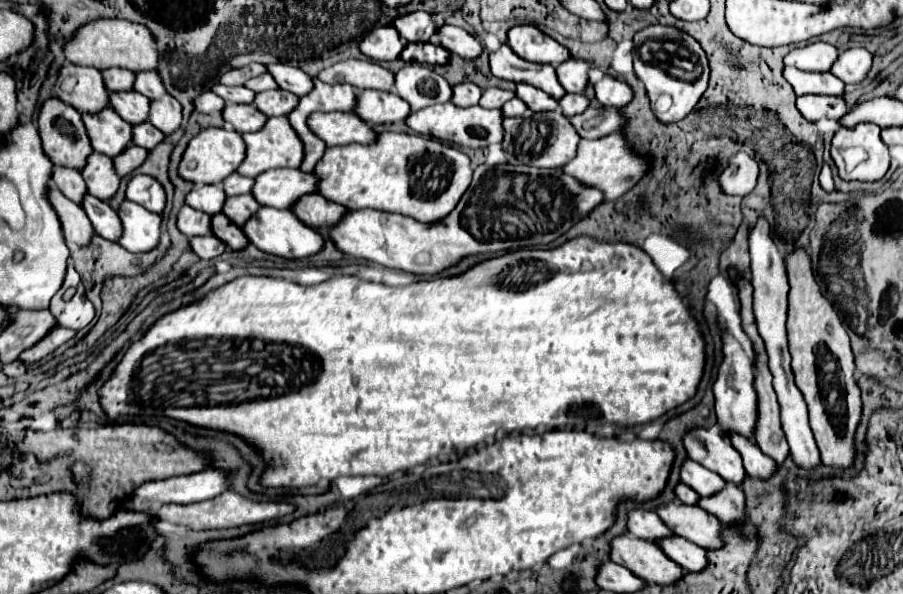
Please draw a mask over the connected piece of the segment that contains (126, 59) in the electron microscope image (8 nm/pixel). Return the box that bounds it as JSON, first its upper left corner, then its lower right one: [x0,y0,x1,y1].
[64,18,160,72]

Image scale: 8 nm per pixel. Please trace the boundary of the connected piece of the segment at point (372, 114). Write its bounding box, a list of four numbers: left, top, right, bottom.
[354,90,410,124]

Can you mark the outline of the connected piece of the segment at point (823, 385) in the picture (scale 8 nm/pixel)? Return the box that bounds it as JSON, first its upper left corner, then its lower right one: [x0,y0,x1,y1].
[786,248,862,468]

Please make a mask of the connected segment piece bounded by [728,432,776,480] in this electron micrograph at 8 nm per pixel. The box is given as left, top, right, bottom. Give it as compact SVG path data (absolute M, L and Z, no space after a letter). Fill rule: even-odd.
M730 432L728 440L740 452L742 462L744 462L744 470L750 476L756 476L756 478L764 480L776 470L776 462L770 456L766 456L752 440L748 440L748 438L744 438L744 436L736 434L736 432Z

